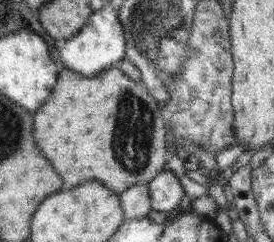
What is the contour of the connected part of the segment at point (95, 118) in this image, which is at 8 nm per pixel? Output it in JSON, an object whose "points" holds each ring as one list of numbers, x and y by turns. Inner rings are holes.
{"points":[[64,67,58,71,57,85,49,99,35,113,35,139,63,177,63,189,73,189,85,179,99,179,120,195,133,185,149,184,166,169,166,122,166,117,161,119,155,98,121,68,109,67,85,77],[109,157,115,159,109,163]]}

